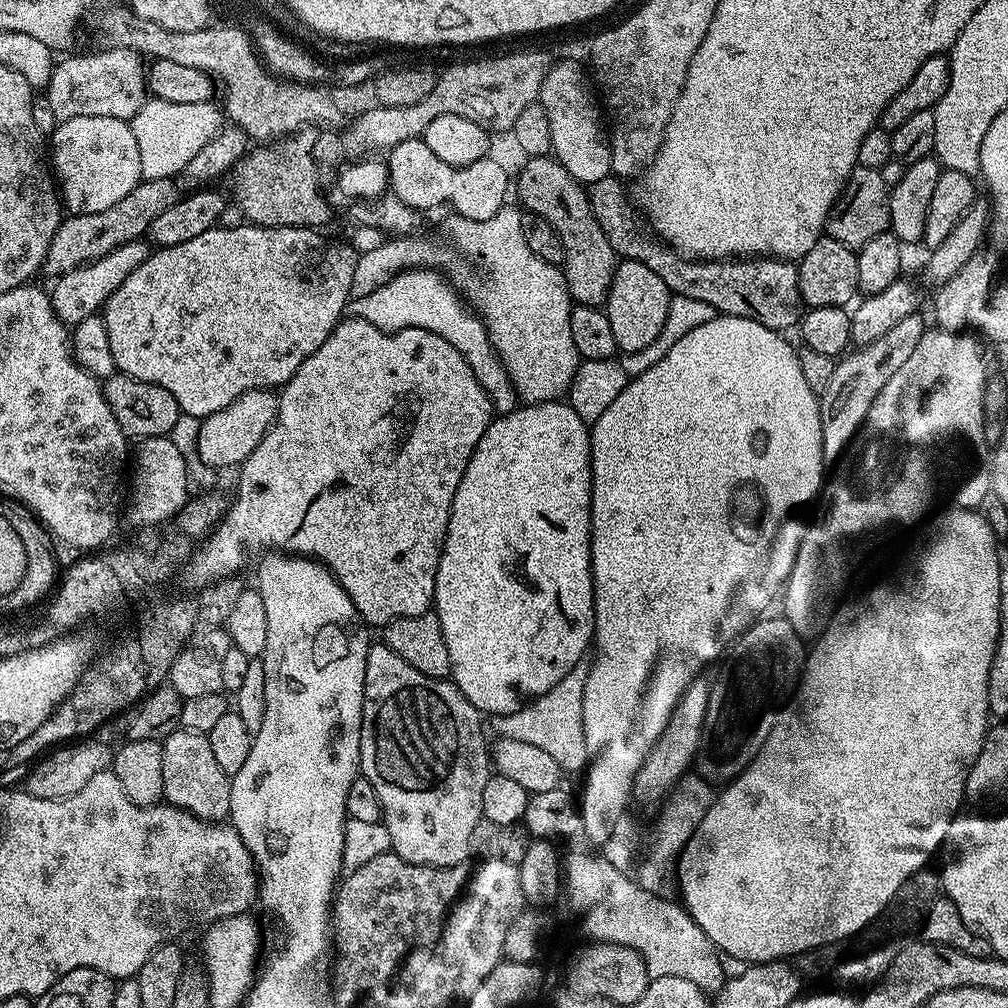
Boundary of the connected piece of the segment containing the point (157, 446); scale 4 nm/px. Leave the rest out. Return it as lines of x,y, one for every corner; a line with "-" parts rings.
171,435
151,436
140,440
134,448
136,473
132,476
132,505
127,505
126,516
136,530
152,530
164,526
182,510
190,497
190,460
178,446
174,446

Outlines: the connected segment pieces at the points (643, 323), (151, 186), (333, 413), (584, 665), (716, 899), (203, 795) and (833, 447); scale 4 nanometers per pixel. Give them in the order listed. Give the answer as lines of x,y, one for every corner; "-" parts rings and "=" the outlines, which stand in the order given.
621,259
616,265
610,290
606,301
606,311
610,318
610,326
614,329
614,342
621,353
646,350
666,323
666,314
672,301
673,293
668,291
666,282
637,260
=
170,176
153,180
142,179
124,198
106,210
65,215
54,234
54,242
50,242
50,250
44,259
43,275
46,274
50,278
60,277
76,267
102,258
124,243
141,239
147,233
150,222
158,218
158,214
180,201
182,189
176,183
=
344,318
336,325
330,338
326,338
326,342
322,342
322,346
318,346
318,350
310,354
306,362
302,362
302,366
298,366
296,373
283,385
278,399
280,405
276,421
272,423
262,442
258,442
258,446
254,446
252,453
239,465
240,481
236,484
236,497
231,497
227,512
219,524
203,537
202,543
191,555
192,569
188,572
189,578
197,586
209,585
224,577
243,573
243,568
248,563
251,565
257,558
275,550
307,556
326,565
342,590
350,594
350,602
354,602
358,614
369,626
383,626
403,616
417,616
429,611
434,604
438,562
458,482
470,462
476,443
480,441
482,434
486,434
494,419
490,398
486,390
478,386
478,378
474,378
474,370
466,366
466,358
462,358
462,354
458,354
458,350
454,350
454,346
450,346
446,338
438,338
438,334
430,334
430,330
407,328
397,332
383,332
378,330
378,326
370,326
370,322
365,320
=
586,658
578,661
574,669
570,670
570,673
566,674
565,678
562,678
557,685
552,686
546,694
540,695
536,700
529,701
517,711
508,715
488,716
486,724
489,731
491,733
492,731
496,732
495,735
503,739
528,742
532,746
537,746
538,749
545,751
546,754
554,758
560,764
561,771
565,773
583,771
587,767
588,751
586,750
585,731
582,730
582,694
585,690
590,664
591,661
=
955,506
949,508
949,512
942,513
921,534
920,541
917,544
910,545
877,580
870,581
868,588
862,589
853,600
845,599
837,607
836,613
833,614
832,620
826,626
824,633
816,637
814,643
807,649
804,670
800,674
800,683
796,685
792,699
780,711
780,717
774,722
774,730
770,730
770,738
766,738
762,750
758,750
758,754
745,766
744,771
715,797
713,805
710,806
709,813
702,818
701,824
694,830
693,836
679,856
678,892
680,896
681,894
684,895
682,903
687,908
696,925
704,931
706,938
710,938
710,942
725,957
733,956
736,960
745,960
743,963
748,966
754,964
774,964
787,961
789,958
799,958
802,953
814,950
818,946
845,942
844,940
850,939
851,936
858,935
867,924
874,923
887,908
889,911
890,905
896,899
896,895
900,893
901,886
914,873
925,871
927,864
924,863
935,852
937,855
943,849
944,839
947,838
948,831
950,830
950,822
953,816
961,811
962,805
965,803
964,787
966,786
968,775
974,766
974,762
978,762
978,754
982,754
982,746
984,745
985,738
988,736
988,729
990,727
988,683
990,682
990,670
994,662
994,654
1000,641
1000,566
1002,563
1000,552
996,549
996,532
992,529
991,522
983,516
983,511
=
179,727
162,741
161,750
163,799
172,807
180,808
200,820
227,821
232,781
214,759
207,735
=
919,311
911,312
906,318
902,318
902,322
890,326
890,330
882,334
882,338
861,344
836,360
834,374
818,396
822,418
822,454
825,461
839,461
848,451
860,427
864,425
866,414
870,414
870,406
874,406
874,398
882,394
882,386
886,386
886,382
890,382
890,378
894,378
895,372
902,367
902,362
908,361
910,354
914,354
926,331
920,315

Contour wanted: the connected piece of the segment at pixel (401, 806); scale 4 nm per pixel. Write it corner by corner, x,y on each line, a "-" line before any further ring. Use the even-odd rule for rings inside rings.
383,642
373,643
366,654
366,678
364,679
364,709
362,710
362,734
360,735
360,771
363,779
374,786
378,793
378,802
382,813
382,821
390,834
391,851
398,858
411,864
425,864
435,868
449,868
455,864
463,864
469,859
470,833
474,825
482,818
482,789
490,775
490,748
484,745
485,725
482,723
482,713
461,694
451,679
435,680
432,676
422,674
410,666
394,650
390,650

